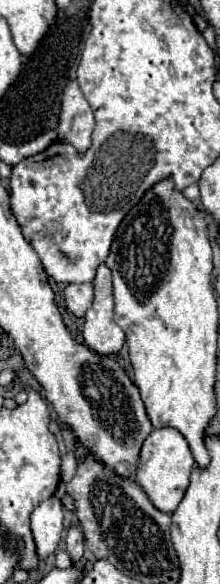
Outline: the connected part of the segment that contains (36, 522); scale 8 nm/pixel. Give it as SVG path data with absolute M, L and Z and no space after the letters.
M51 496L43 500L31 514L31 532L35 538L37 554L45 560L55 552L63 532L63 504L61 498Z

